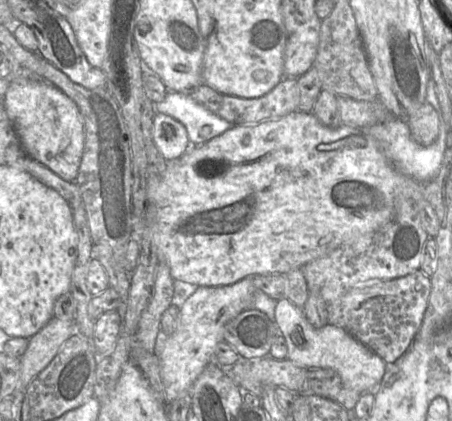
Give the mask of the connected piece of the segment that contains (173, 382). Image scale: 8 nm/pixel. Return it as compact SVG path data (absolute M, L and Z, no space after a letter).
M253 277L228 286L198 286L180 307L176 330L171 335L159 331L154 353L160 365L165 404L190 392L196 379L214 360L214 351L217 344L223 341L226 324L242 311L252 309L256 291L261 290L254 286Z

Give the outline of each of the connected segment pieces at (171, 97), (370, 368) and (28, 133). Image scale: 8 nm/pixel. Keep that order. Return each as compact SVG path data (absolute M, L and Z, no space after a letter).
M167 91L161 102L154 103L158 113L182 123L188 133L189 148L202 145L233 125L193 100L188 92Z
M286 298L277 300L274 322L287 344L286 359L295 365L304 369L333 369L340 375L343 387L362 394L374 392L381 383L387 371L385 361L343 328L332 324L313 327L304 311Z
M14 79L2 99L25 152L65 181L75 182L84 149L84 126L75 102L44 80Z

